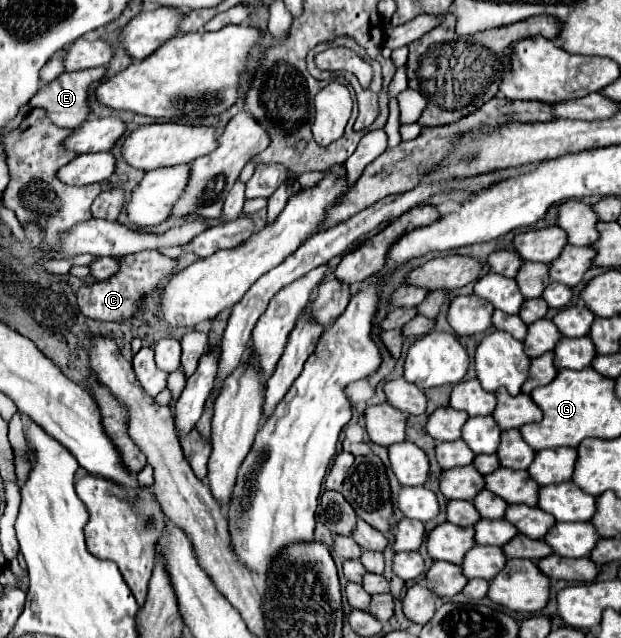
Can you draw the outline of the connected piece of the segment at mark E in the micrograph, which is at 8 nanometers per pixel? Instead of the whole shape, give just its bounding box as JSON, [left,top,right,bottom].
[31,68,107,128]

